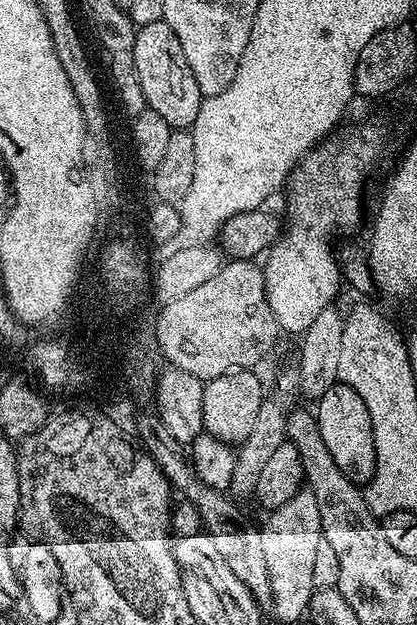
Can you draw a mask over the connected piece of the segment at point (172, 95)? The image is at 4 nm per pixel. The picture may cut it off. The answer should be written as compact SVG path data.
M164 19L140 26L134 35L133 53L134 70L147 108L161 116L174 131L192 130L203 98L199 83L195 83L195 75L191 75L187 55L183 55L183 47L179 47L175 31L171 31Z

